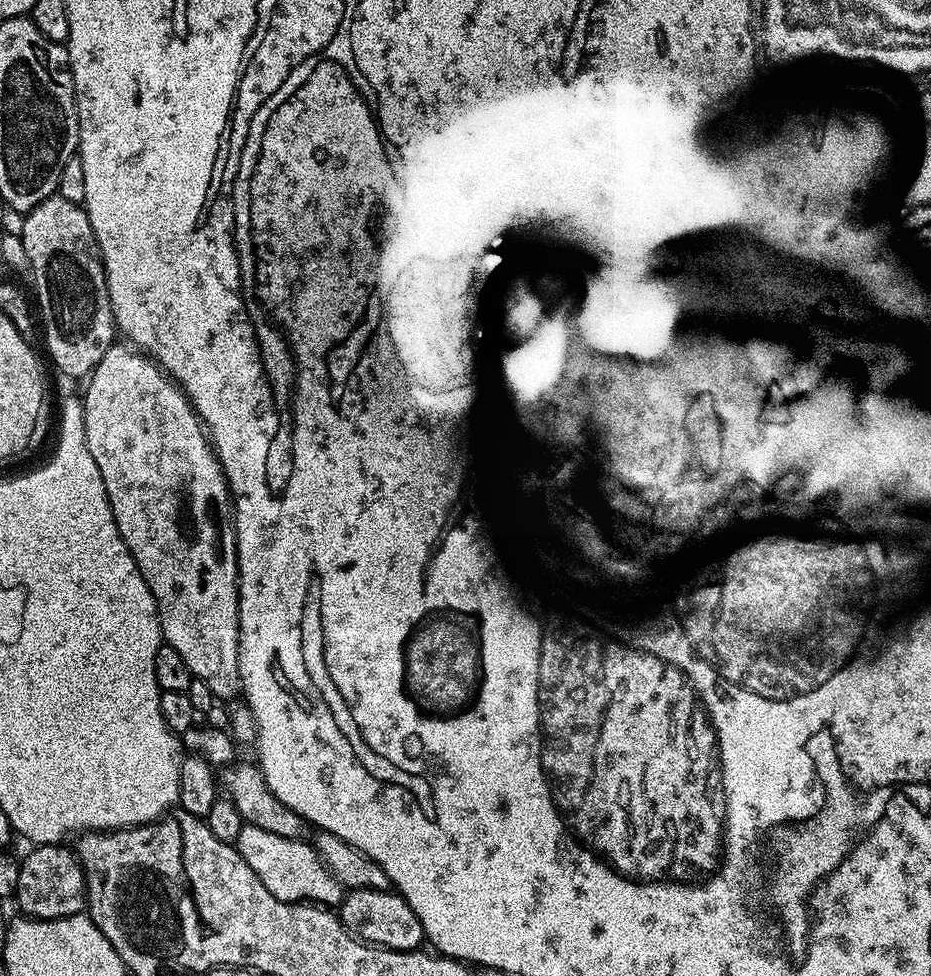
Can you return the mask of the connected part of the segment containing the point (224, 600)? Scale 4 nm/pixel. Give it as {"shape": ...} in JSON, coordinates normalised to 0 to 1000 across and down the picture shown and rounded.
{"shape":[[[121,351],[120,356],[114,359],[114,363],[110,363],[110,367],[103,373],[103,378],[93,386],[92,392],[95,392],[95,399],[88,402],[92,457],[101,469],[101,474],[105,476],[105,486],[110,486],[110,494],[114,498],[114,510],[118,514],[118,523],[122,527],[127,547],[131,551],[131,555],[135,555],[135,559],[168,618],[168,629],[172,633],[172,650],[175,659],[187,662],[187,666],[191,666],[191,671],[195,674],[195,678],[200,678],[206,696],[219,699],[229,715],[233,718],[249,717],[253,713],[255,716],[259,712],[259,707],[258,688],[256,686],[258,607],[253,589],[253,547],[251,533],[247,528],[245,496],[241,493],[241,484],[237,483],[236,475],[228,462],[219,435],[215,433],[214,426],[207,421],[206,414],[203,413],[189,390],[165,369],[143,359],[136,351]]]}

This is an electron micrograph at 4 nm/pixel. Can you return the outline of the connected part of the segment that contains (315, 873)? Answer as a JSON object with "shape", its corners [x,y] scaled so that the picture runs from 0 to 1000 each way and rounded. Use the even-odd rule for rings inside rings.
{"shape":[[[263,844],[251,867],[260,879],[264,879],[269,891],[277,895],[281,908],[294,916],[294,920],[310,924],[334,924],[340,928],[364,927],[367,922],[365,906],[352,894],[338,870],[332,864],[327,864],[325,860],[299,859],[299,855],[290,855],[290,850],[277,850],[277,846]]]}

